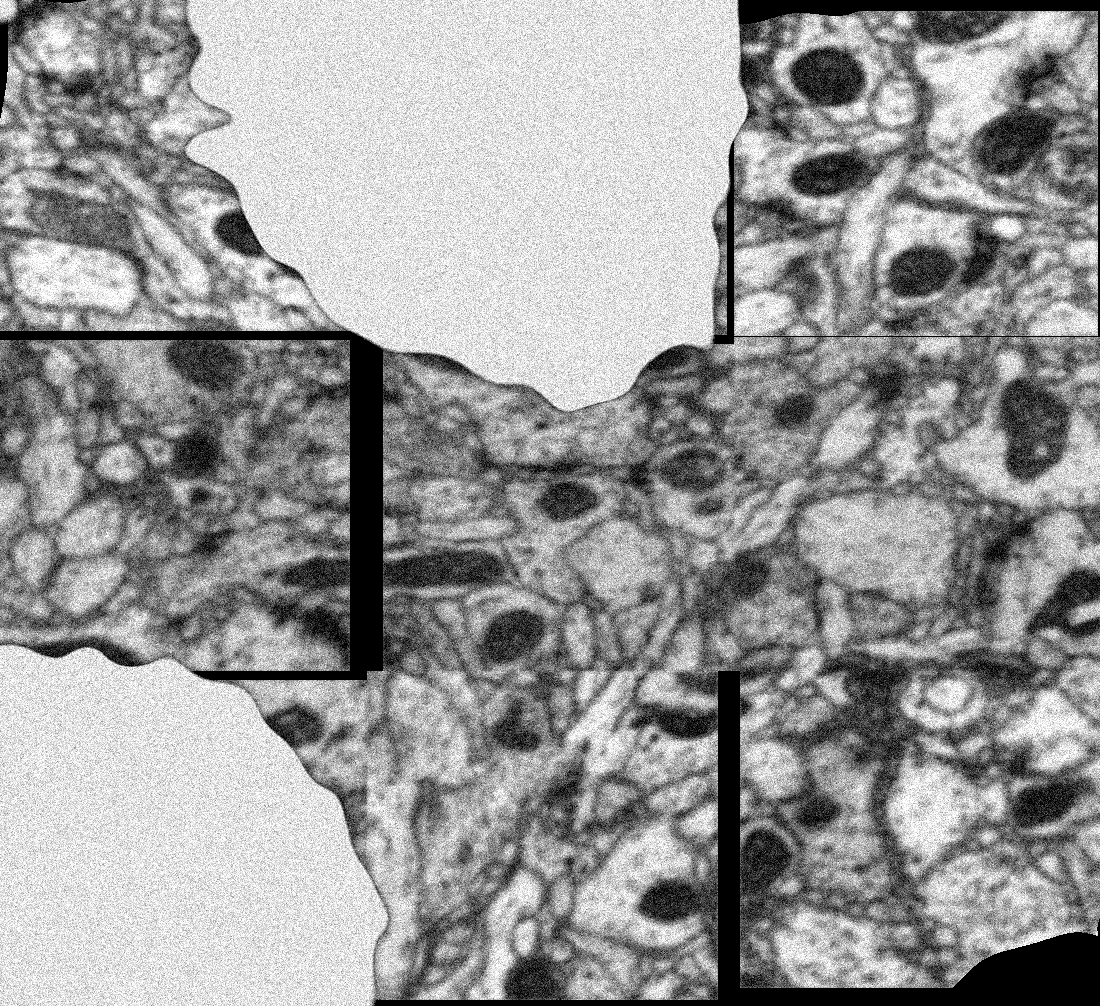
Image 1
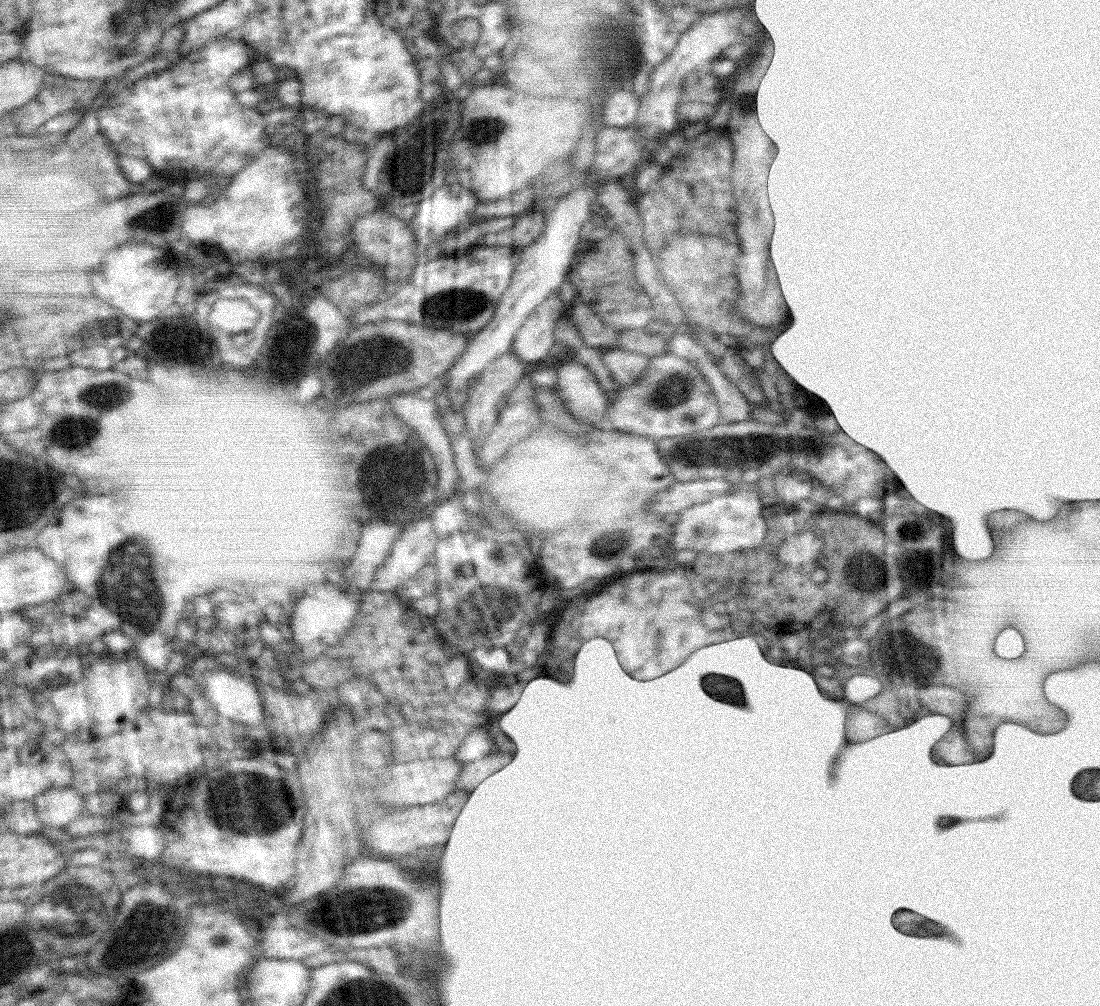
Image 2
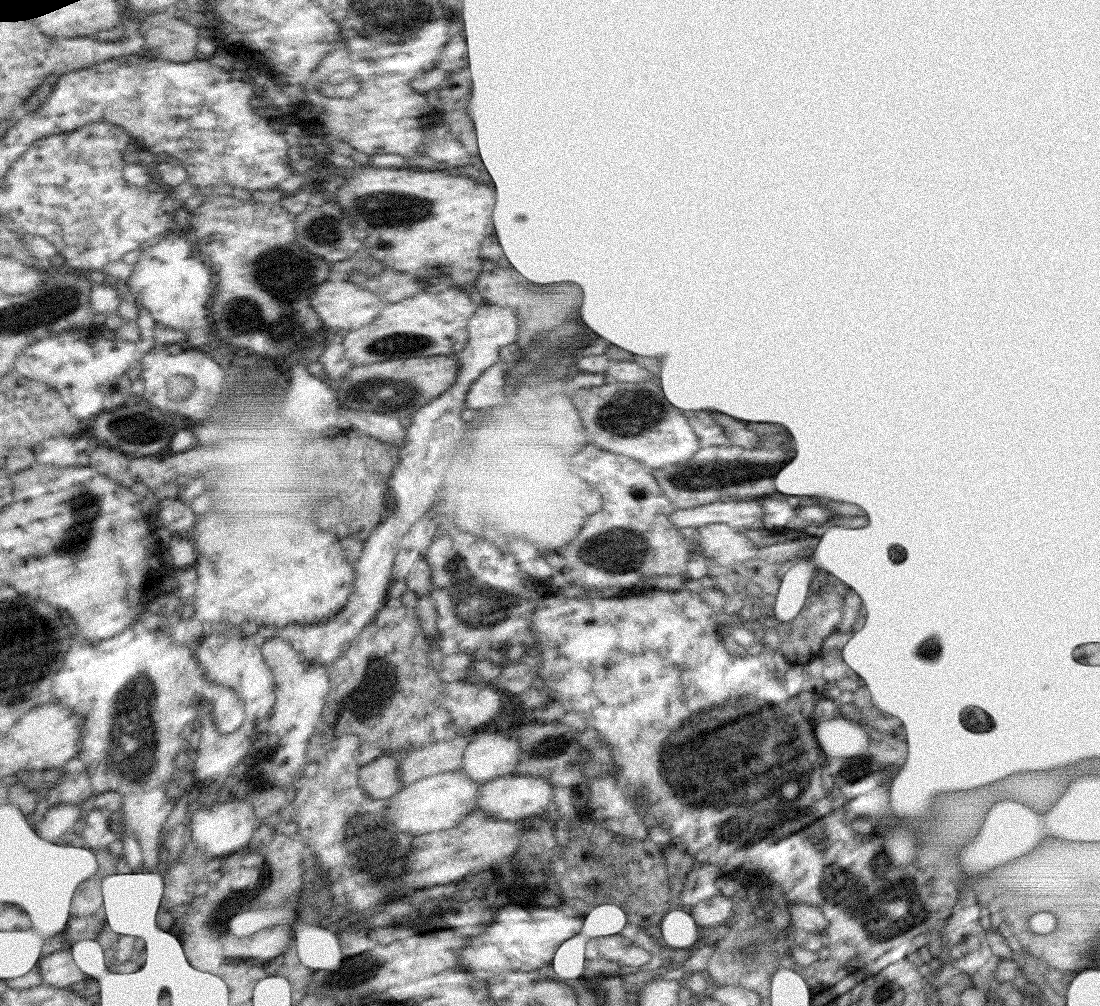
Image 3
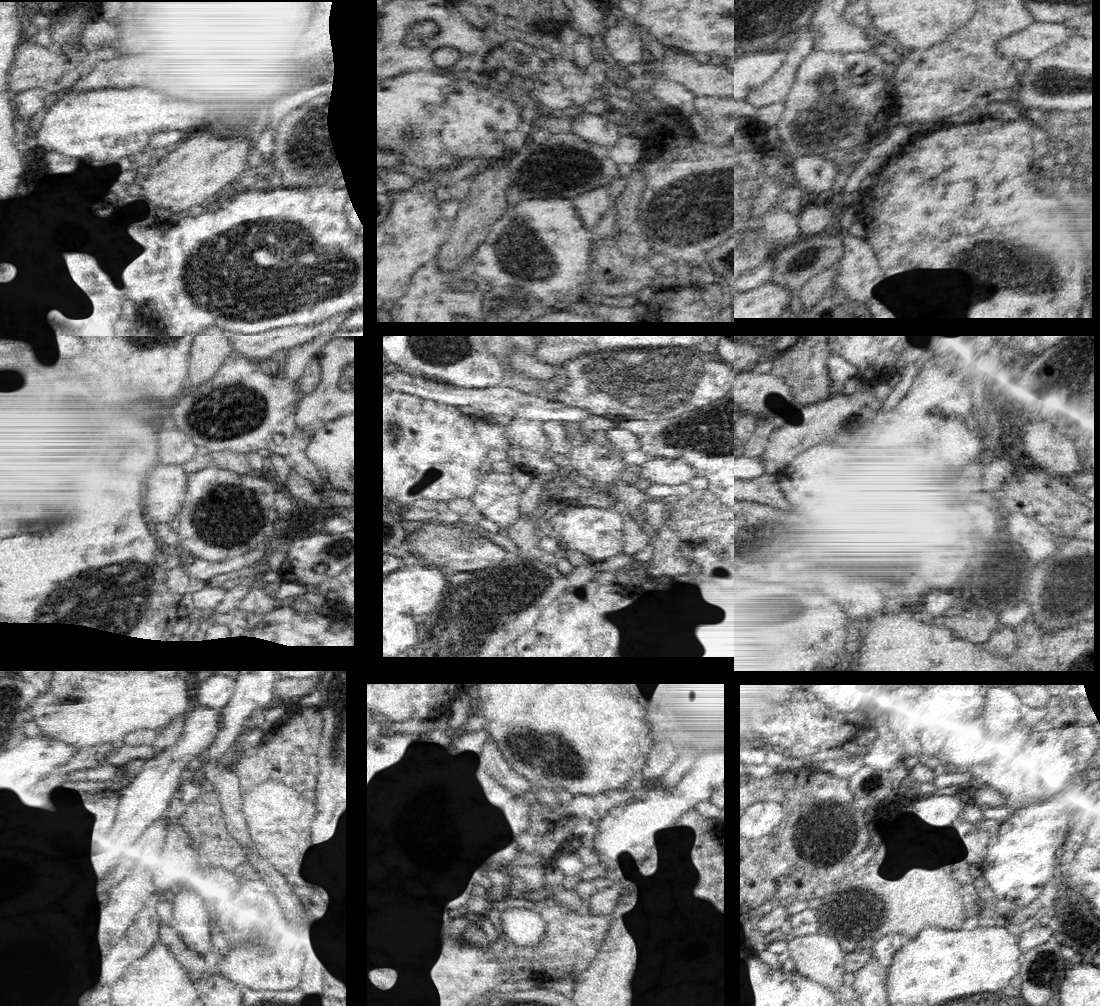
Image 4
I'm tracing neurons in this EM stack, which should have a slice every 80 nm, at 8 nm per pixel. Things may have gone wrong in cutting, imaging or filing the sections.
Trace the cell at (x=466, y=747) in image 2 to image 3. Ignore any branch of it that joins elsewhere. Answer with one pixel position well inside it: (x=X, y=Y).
(x=490, y=756)

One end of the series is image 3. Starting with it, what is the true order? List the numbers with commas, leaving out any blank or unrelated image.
3, 1, 2, 4

